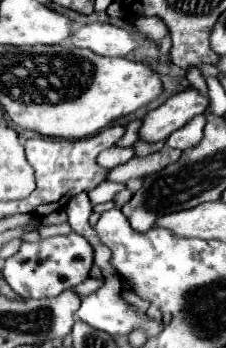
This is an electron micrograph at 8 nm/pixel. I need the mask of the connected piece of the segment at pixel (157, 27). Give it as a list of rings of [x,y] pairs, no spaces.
[[[151,16],[151,18],[143,18],[141,22],[135,22],[135,26],[139,28],[139,32],[147,34],[153,42],[159,44],[159,40],[167,34],[167,26],[159,16]]]

